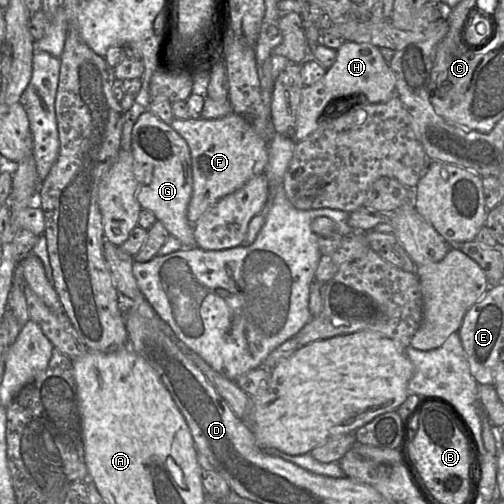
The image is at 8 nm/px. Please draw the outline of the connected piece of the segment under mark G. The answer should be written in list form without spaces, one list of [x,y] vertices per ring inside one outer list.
[[[147,110],[139,116],[133,127],[130,151],[134,158],[134,175],[138,184],[137,200],[141,207],[150,210],[156,219],[163,223],[169,234],[181,242],[183,248],[195,247],[194,225],[187,218],[193,191],[191,154],[187,142],[171,125]]]

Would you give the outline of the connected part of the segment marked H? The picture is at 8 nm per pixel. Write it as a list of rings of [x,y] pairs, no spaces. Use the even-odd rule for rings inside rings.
[[[343,42],[337,50],[335,62],[323,78],[313,85],[304,86],[297,110],[294,139],[300,142],[318,128],[318,120],[328,110],[329,103],[342,102],[350,96],[355,97],[355,102],[379,103],[395,95],[395,78],[380,48],[367,43]]]

